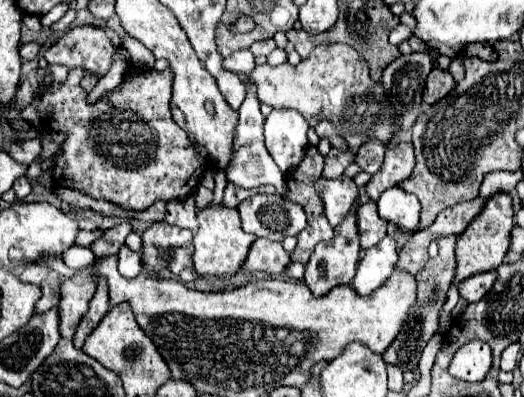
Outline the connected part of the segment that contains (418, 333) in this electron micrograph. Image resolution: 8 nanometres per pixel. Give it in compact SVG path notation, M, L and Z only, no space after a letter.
M441 238L439 240L439 254L435 258L429 258L427 264L423 266L423 270L415 276L417 278L417 304L401 332L401 336L397 336L397 340L393 340L393 344L385 350L383 360L389 364L417 364L421 358L421 344L427 344L429 338L437 332L437 324L439 324L439 310L441 304L445 302L445 294L451 286L451 280L455 276L455 238Z

